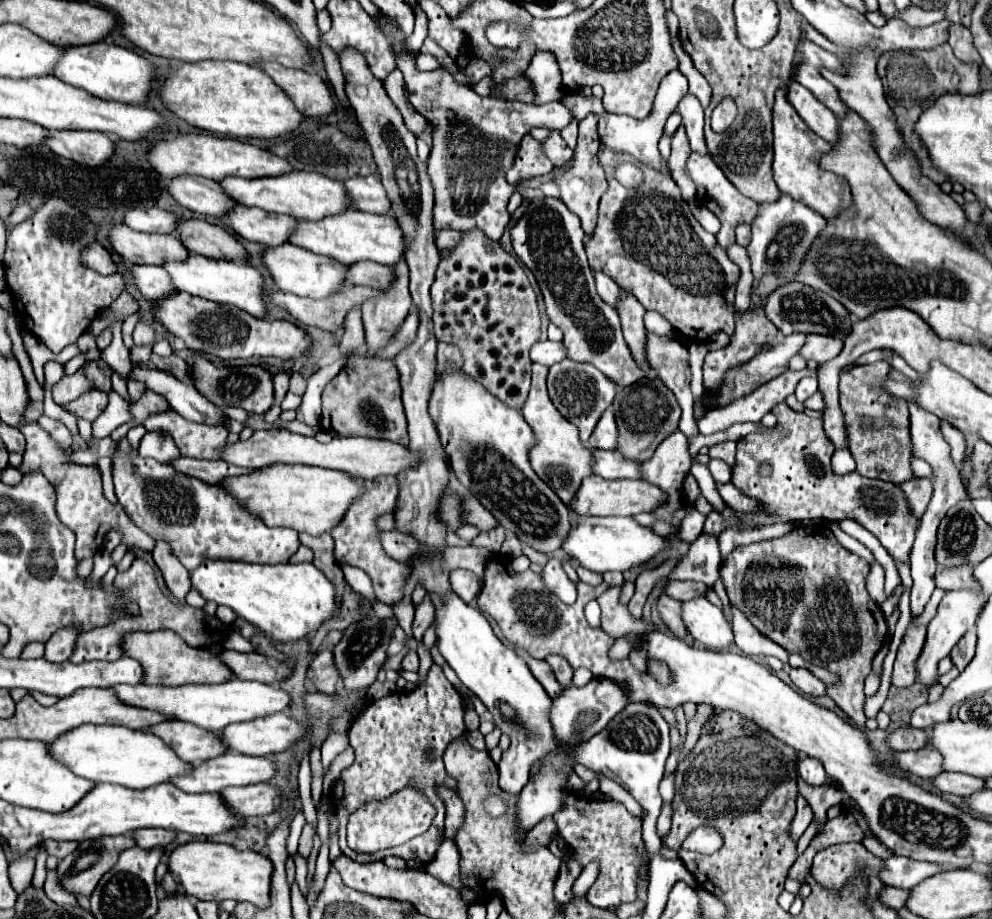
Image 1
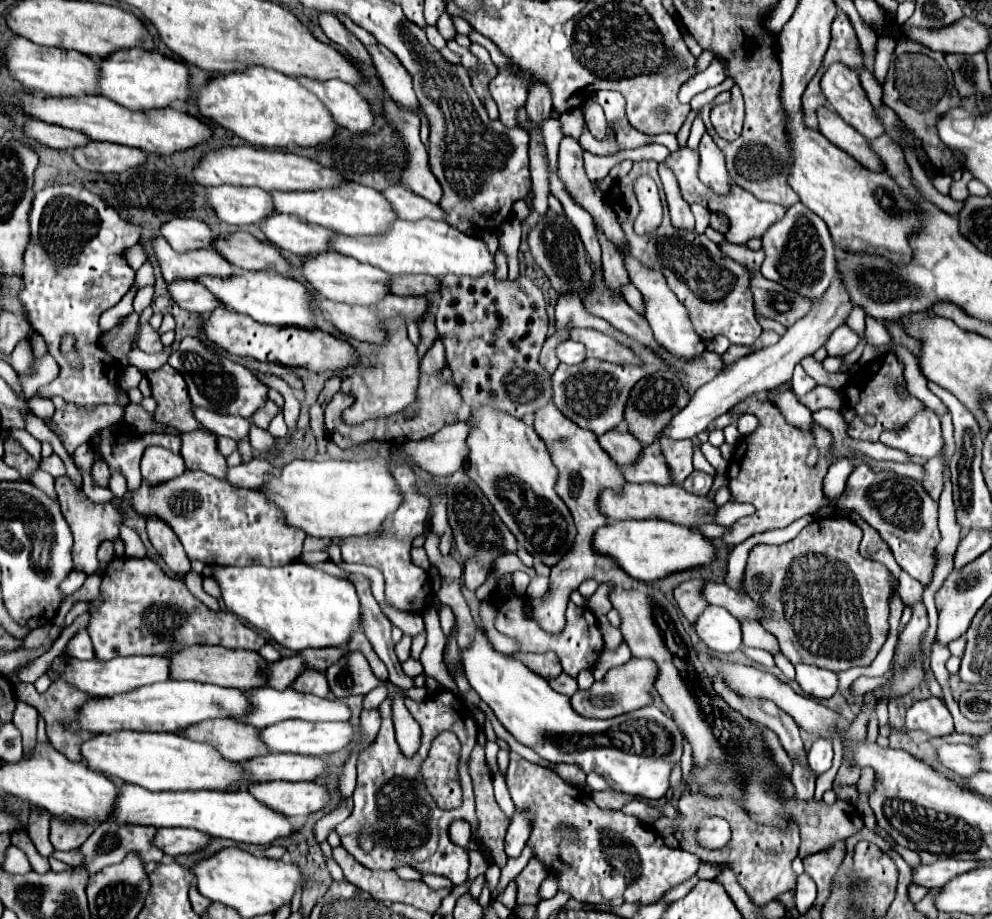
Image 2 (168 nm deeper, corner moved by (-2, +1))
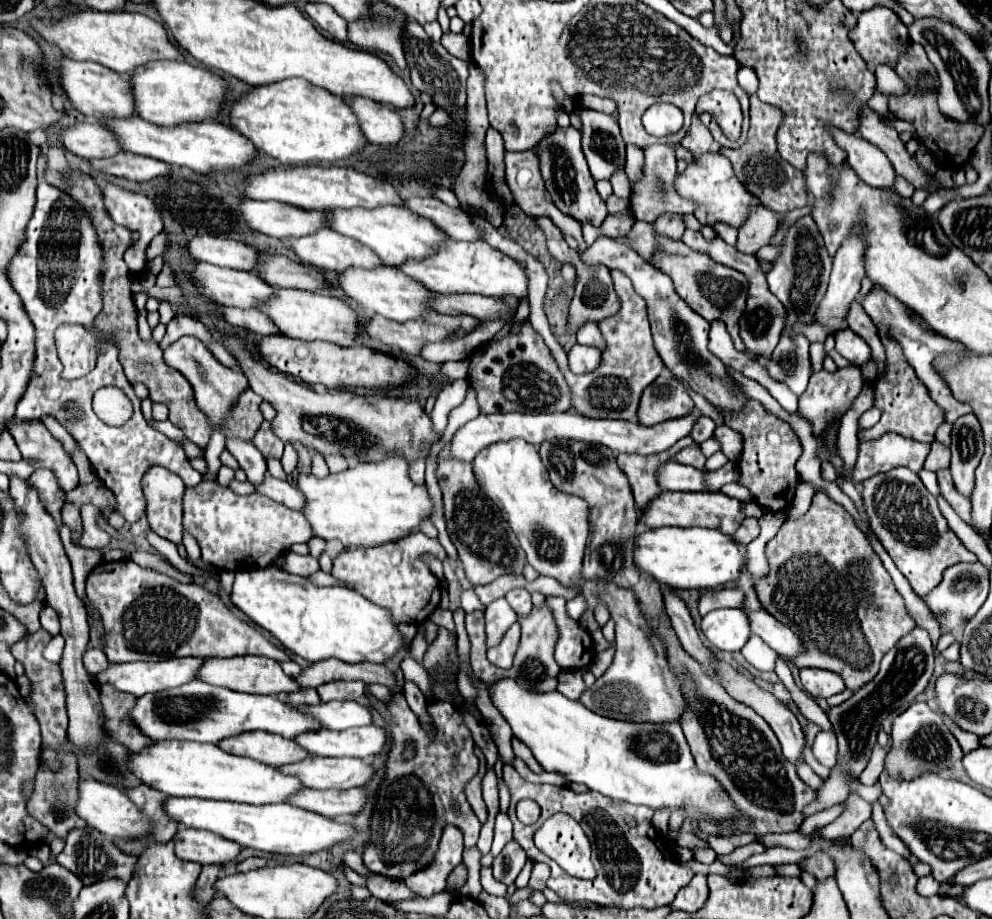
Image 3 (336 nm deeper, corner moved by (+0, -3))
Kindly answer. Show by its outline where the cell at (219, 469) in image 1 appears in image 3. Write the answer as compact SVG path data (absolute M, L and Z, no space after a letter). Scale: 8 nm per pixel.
M270 473L264 477L264 481L260 485L256 485L256 491L278 501L278 503L282 503L282 505L286 505L286 507L290 507L290 509L302 511L304 497L298 493L298 489L288 481L272 477Z

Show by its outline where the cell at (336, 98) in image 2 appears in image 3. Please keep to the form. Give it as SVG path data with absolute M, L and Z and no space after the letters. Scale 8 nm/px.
M350 97L346 105L358 117L358 125L368 139L368 143L376 145L390 145L398 143L402 137L402 121L396 111L392 111L384 103L376 103L372 99Z

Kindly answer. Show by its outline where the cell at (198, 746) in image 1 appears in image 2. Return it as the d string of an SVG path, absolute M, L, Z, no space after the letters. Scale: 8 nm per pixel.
M212 719L192 725L184 735L192 741L210 743L214 749L224 753L230 761L250 761L252 757L270 753L260 741L260 729L234 719Z

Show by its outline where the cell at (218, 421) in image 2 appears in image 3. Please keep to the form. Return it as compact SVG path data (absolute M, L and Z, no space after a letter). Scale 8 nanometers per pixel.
M228 439L226 441L226 449L236 457L236 461L240 463L240 467L248 475L248 481L254 483L254 485L258 485L258 481L262 481L262 477L266 475L266 459L256 449L256 445L252 441Z

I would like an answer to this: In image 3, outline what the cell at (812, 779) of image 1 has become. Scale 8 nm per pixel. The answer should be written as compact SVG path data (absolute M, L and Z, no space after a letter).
M820 731L814 739L814 745L812 745L812 751L814 751L814 757L818 759L818 763L822 763L824 767L834 767L836 765L836 735L834 733L828 733L828 731Z

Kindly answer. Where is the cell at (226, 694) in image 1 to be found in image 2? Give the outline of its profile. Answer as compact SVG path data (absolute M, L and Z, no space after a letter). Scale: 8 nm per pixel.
M262 687L262 689L252 689L246 693L248 701L254 705L254 711L244 717L244 723L250 723L254 727L268 727L274 725L278 721L286 721L286 719L302 719L302 721L348 721L352 717L352 709L342 703L340 699L320 699L316 695L306 695L306 693L298 693L294 689L272 689L272 687Z

